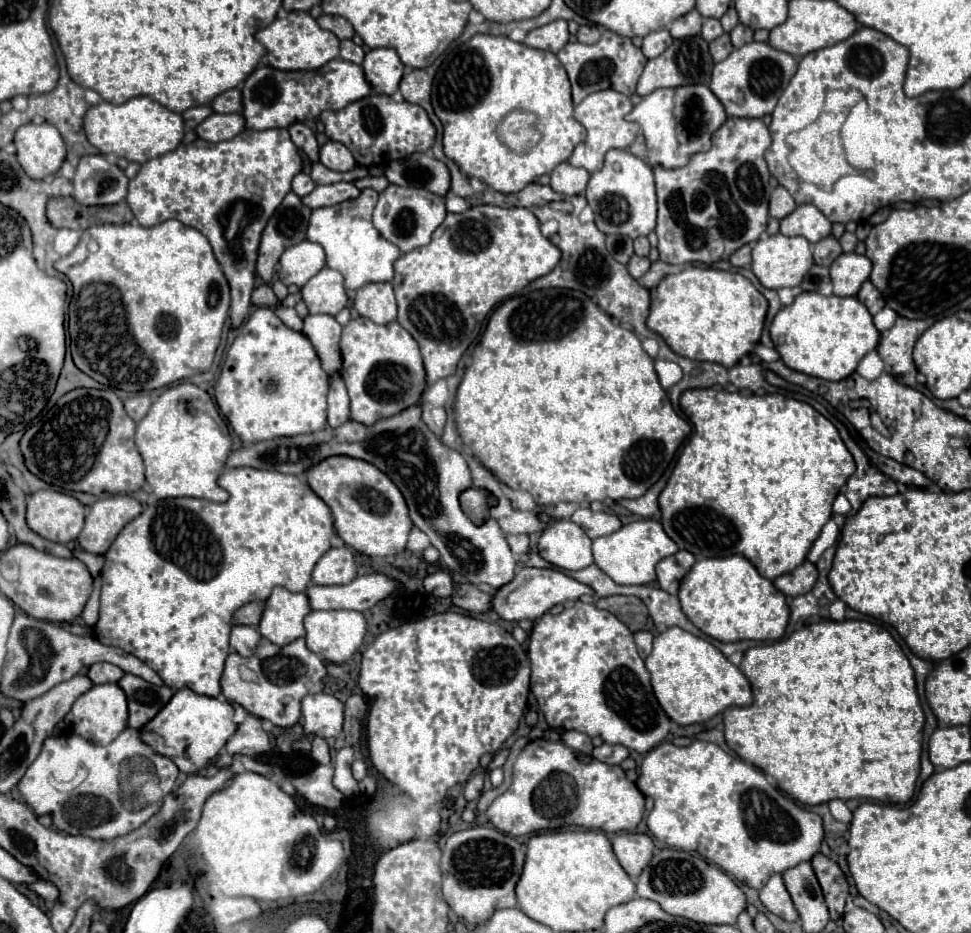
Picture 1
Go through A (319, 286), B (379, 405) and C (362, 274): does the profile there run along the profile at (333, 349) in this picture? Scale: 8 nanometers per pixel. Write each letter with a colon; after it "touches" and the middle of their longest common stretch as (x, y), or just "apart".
A: touches (322, 313)
B: touches (340, 348)
C: apart

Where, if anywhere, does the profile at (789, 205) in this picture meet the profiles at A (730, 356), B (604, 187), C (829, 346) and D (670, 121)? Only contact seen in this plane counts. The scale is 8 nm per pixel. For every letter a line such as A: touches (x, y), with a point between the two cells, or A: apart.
A: apart
B: apart
C: apart
D: apart

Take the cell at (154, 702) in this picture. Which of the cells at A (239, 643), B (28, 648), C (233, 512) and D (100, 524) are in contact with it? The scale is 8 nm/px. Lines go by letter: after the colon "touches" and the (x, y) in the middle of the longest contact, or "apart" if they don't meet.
A: apart
B: touches (144, 679)
C: touches (168, 686)
D: apart

